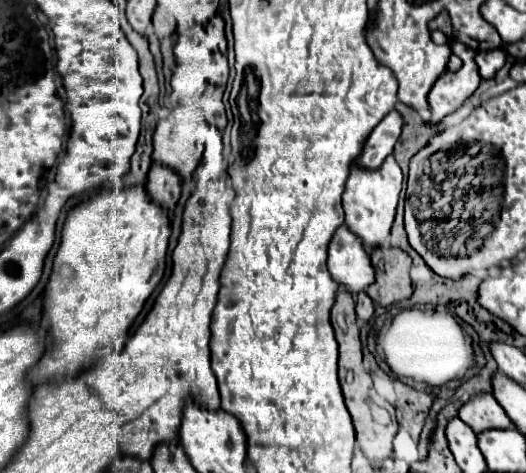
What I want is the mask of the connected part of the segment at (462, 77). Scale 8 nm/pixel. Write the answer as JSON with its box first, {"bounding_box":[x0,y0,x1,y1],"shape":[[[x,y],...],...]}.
{"bounding_box":[426,41,482,127],"shape":[[[452,41],[452,53],[462,59],[462,69],[452,73],[442,73],[436,83],[432,85],[428,93],[428,105],[430,105],[430,119],[426,121],[428,127],[438,125],[446,115],[460,109],[460,105],[478,89],[482,77],[478,73],[476,65],[476,51],[460,41]]]}

